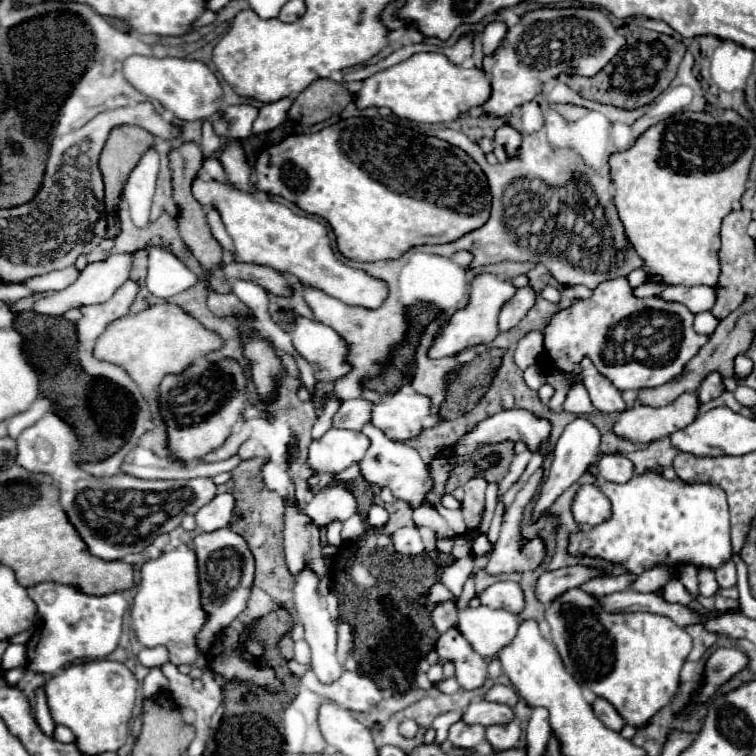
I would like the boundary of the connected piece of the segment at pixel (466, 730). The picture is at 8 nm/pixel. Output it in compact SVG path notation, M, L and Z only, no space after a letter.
M458 721L450 727L448 739L454 747L474 749L476 745L486 743L486 729L482 725L466 725L464 721Z

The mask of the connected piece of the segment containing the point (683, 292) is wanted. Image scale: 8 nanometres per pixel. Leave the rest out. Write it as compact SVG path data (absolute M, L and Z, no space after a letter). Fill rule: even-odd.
M674 285L674 287L666 287L660 295L660 299L666 301L676 301L686 305L692 313L702 313L702 311L710 311L714 307L714 289L706 287L706 285L698 285L698 287L686 287L686 285Z

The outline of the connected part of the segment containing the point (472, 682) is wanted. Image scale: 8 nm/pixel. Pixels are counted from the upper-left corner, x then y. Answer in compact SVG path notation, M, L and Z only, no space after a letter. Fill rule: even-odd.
M450 627L436 641L436 653L444 661L452 661L454 677L464 689L476 689L486 679L486 659L482 659L472 645L462 637L458 627Z

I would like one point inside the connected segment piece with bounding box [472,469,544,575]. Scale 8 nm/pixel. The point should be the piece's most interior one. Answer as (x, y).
(511, 553)

